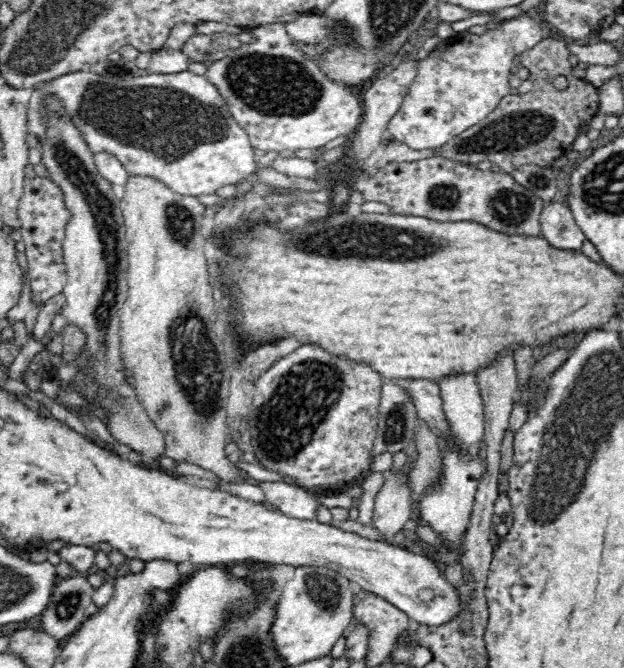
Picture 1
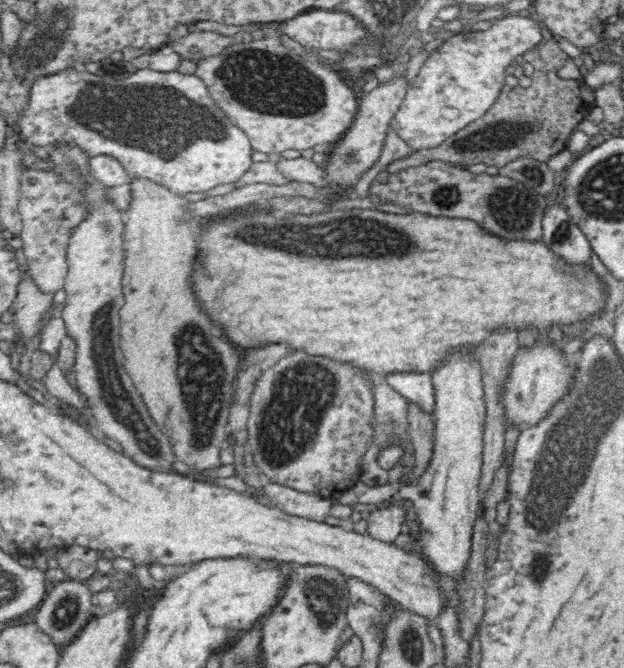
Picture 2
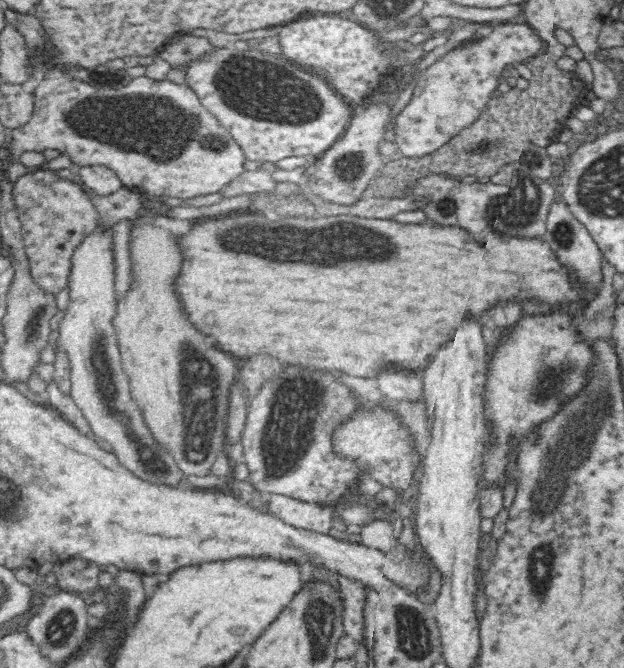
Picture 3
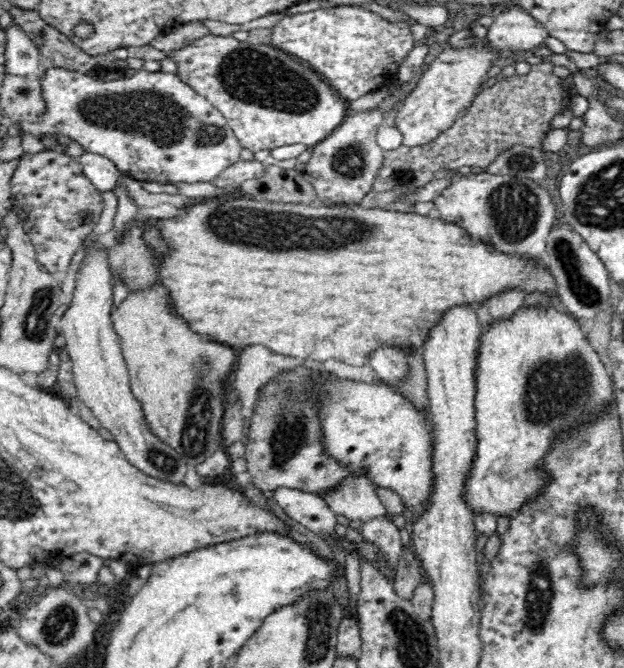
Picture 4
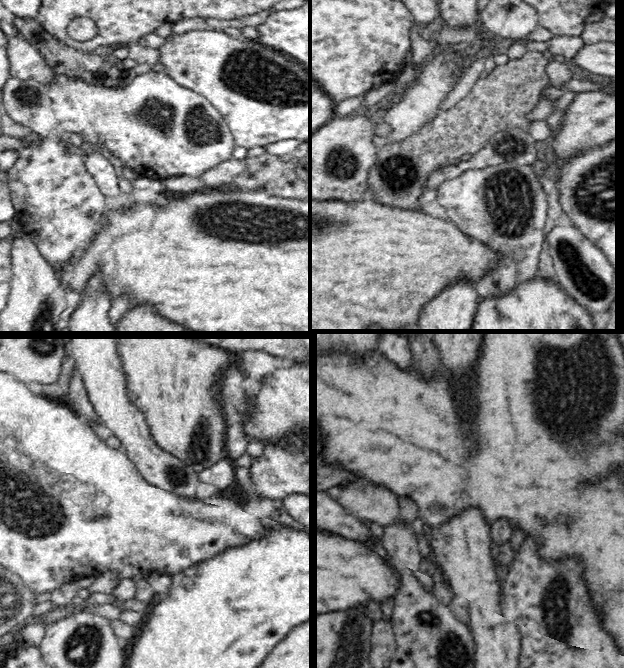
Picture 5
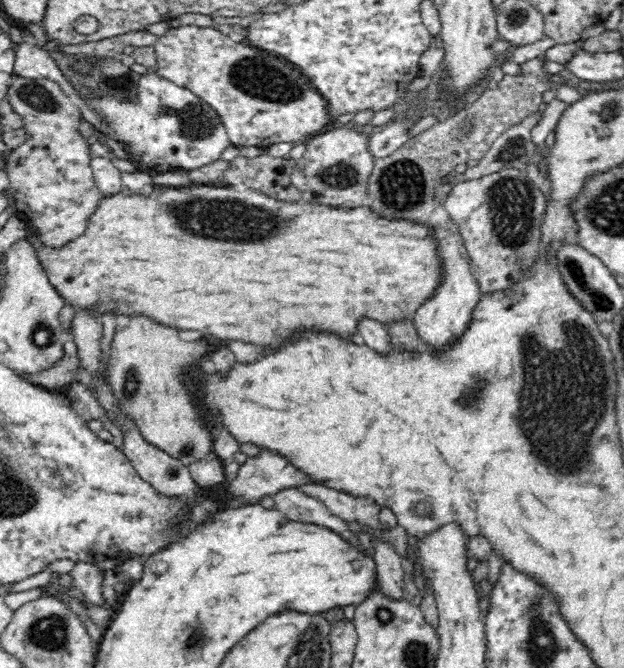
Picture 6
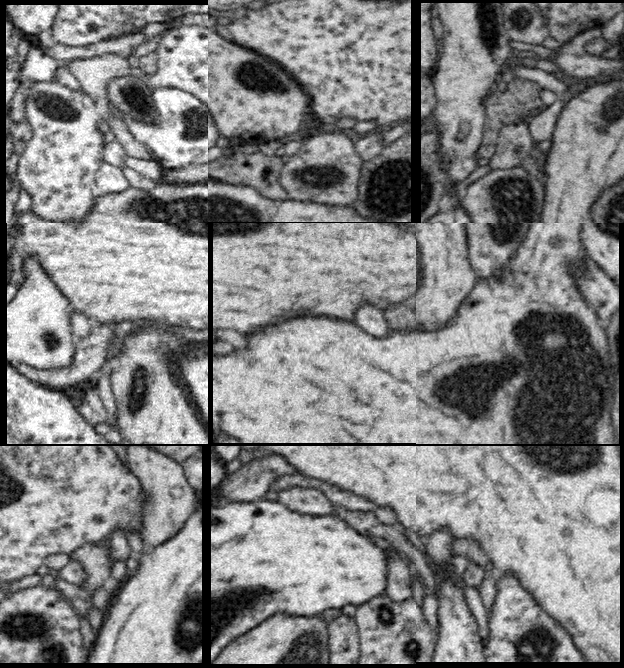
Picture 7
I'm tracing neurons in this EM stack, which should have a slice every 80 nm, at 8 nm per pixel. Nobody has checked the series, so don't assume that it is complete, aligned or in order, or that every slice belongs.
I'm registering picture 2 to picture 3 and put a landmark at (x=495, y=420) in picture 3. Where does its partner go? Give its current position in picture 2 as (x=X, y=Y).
(x=493, y=429)

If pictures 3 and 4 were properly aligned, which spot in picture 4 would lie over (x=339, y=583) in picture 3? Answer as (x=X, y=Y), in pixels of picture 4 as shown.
(x=341, y=574)

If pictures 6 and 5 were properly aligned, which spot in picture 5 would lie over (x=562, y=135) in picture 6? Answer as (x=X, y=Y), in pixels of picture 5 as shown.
(x=557, y=124)

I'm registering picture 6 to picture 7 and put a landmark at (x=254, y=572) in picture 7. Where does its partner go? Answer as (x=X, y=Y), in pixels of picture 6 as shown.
(x=251, y=577)

